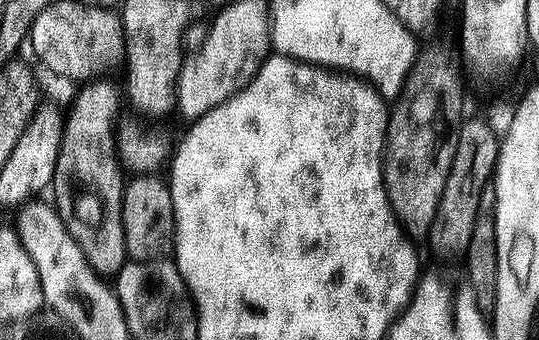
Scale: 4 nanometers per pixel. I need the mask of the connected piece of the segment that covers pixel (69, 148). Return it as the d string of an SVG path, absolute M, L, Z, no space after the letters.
M103 82L84 83L74 93L74 101L69 108L71 113L66 113L63 141L55 163L53 204L67 232L75 239L77 246L81 246L91 269L104 278L114 278L123 269L125 260L115 262L113 254L107 252L105 222L121 216L125 176L122 176L120 161L103 149L102 140L106 138L111 119L119 108L119 92L111 84L99 83Z

